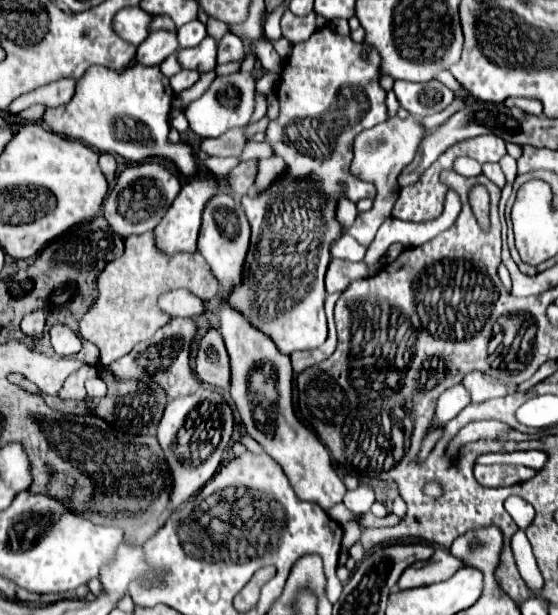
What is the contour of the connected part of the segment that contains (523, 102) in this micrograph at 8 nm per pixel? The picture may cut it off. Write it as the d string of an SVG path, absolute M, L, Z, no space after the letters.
M508 98L508 102L504 102L508 108L516 106L528 114L542 114L542 106L540 106L540 100L534 100L534 98Z

